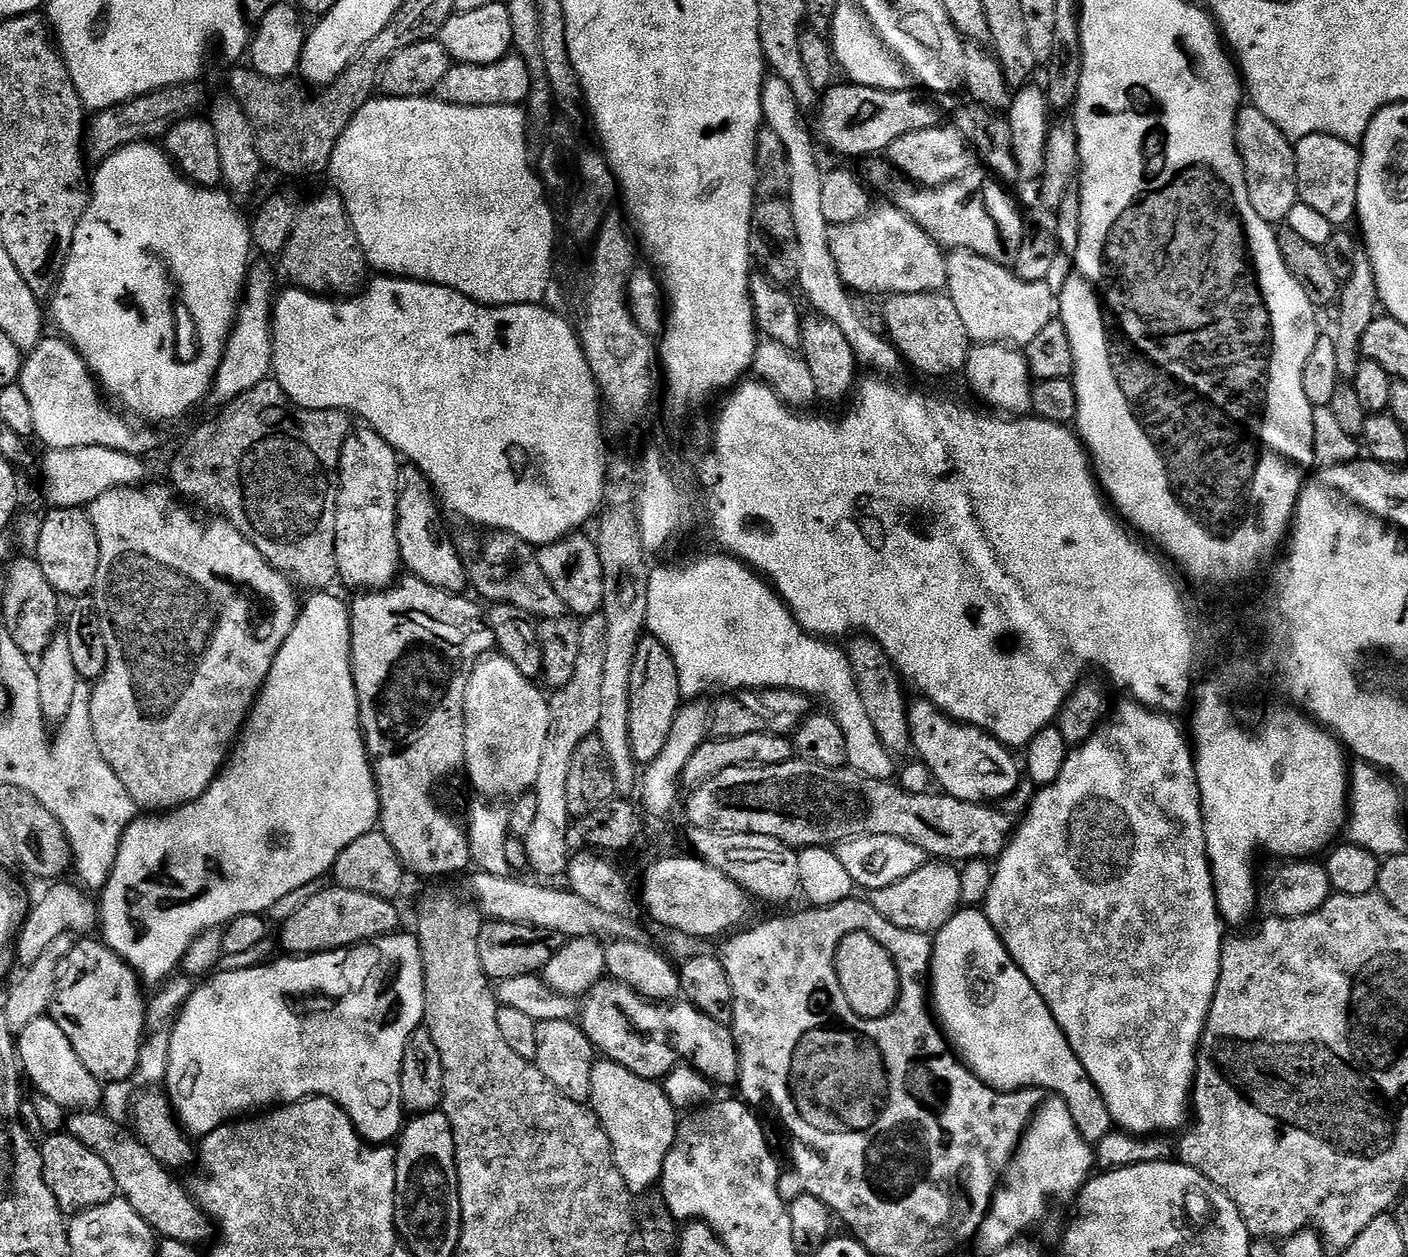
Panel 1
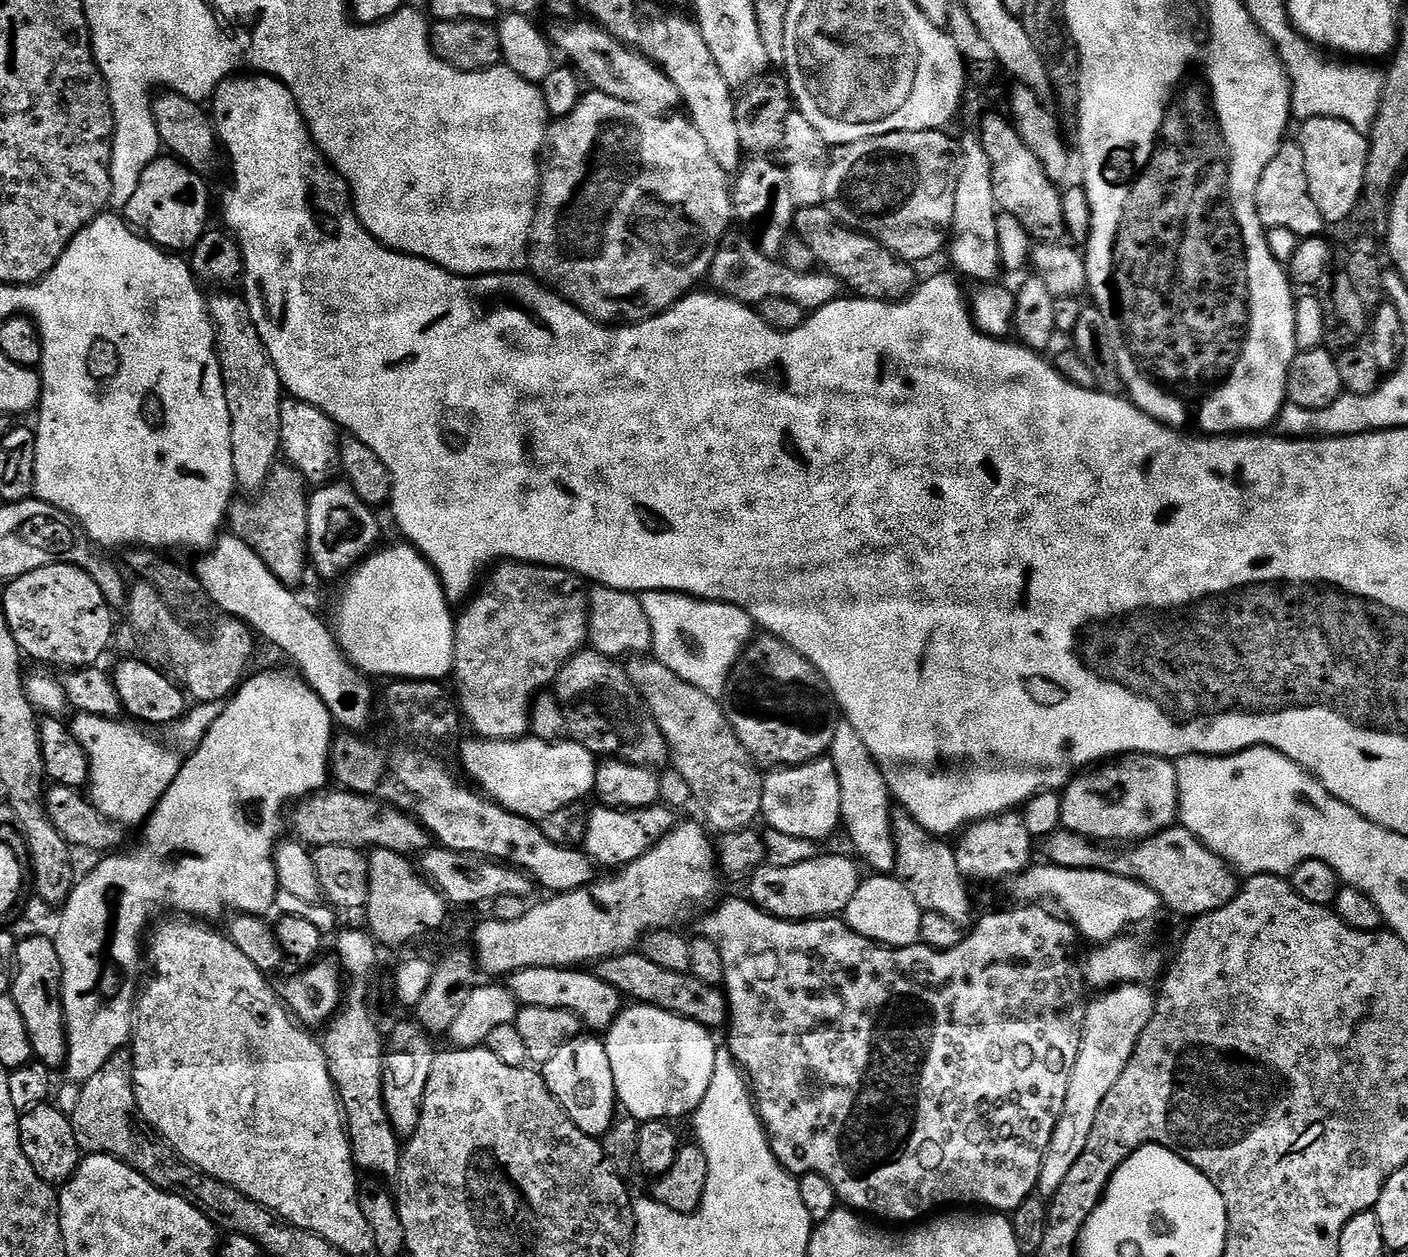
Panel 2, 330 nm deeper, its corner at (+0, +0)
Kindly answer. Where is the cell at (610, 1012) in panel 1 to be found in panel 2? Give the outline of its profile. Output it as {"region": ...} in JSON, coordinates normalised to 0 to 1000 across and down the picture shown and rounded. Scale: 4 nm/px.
{"region":[[[374,770],[360,777],[359,785],[366,793],[367,800],[374,802],[402,802],[410,808],[415,819],[423,823],[431,822],[442,804],[440,789],[418,772]]]}

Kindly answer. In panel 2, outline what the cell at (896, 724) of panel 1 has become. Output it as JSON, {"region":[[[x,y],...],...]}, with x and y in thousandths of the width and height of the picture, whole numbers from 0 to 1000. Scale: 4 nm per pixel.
{"region":[[[641,644],[634,645],[634,666],[636,674],[636,698],[640,700],[649,711],[649,716],[656,726],[670,727],[676,733],[683,737],[691,734],[690,713],[688,710],[688,701],[685,700],[683,692],[680,692],[680,683],[678,674],[673,667],[661,663],[646,646]]]}

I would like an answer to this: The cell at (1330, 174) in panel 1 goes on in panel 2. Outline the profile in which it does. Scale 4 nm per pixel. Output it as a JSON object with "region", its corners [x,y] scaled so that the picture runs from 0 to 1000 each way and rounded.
{"region":[[[941,92],[930,94],[925,96],[923,101],[922,114],[925,123],[928,123],[928,142],[930,145],[932,157],[938,165],[941,179],[952,178],[962,170],[963,165],[967,165],[969,142],[970,142],[970,129],[972,128],[972,109],[950,94],[942,94]]]}

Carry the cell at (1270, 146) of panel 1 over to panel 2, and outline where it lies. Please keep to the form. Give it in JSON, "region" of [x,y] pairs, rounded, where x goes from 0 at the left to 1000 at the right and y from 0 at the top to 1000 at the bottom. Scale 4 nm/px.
{"region":[[[923,114],[910,115],[902,132],[896,135],[896,142],[893,145],[892,152],[892,163],[898,182],[916,183],[920,188],[924,189],[936,188],[941,184],[940,174],[935,159],[932,157],[930,145],[928,142],[928,123],[925,123]]]}

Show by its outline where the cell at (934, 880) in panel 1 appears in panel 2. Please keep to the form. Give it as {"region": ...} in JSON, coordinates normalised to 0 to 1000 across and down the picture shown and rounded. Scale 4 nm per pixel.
{"region":[[[619,695],[617,698],[617,700],[616,698],[612,699],[609,708],[607,708],[607,714],[604,714],[604,721],[601,721],[598,727],[599,734],[612,746],[629,754],[646,754],[651,750],[656,726],[649,716],[649,711],[646,711],[636,696]]]}

